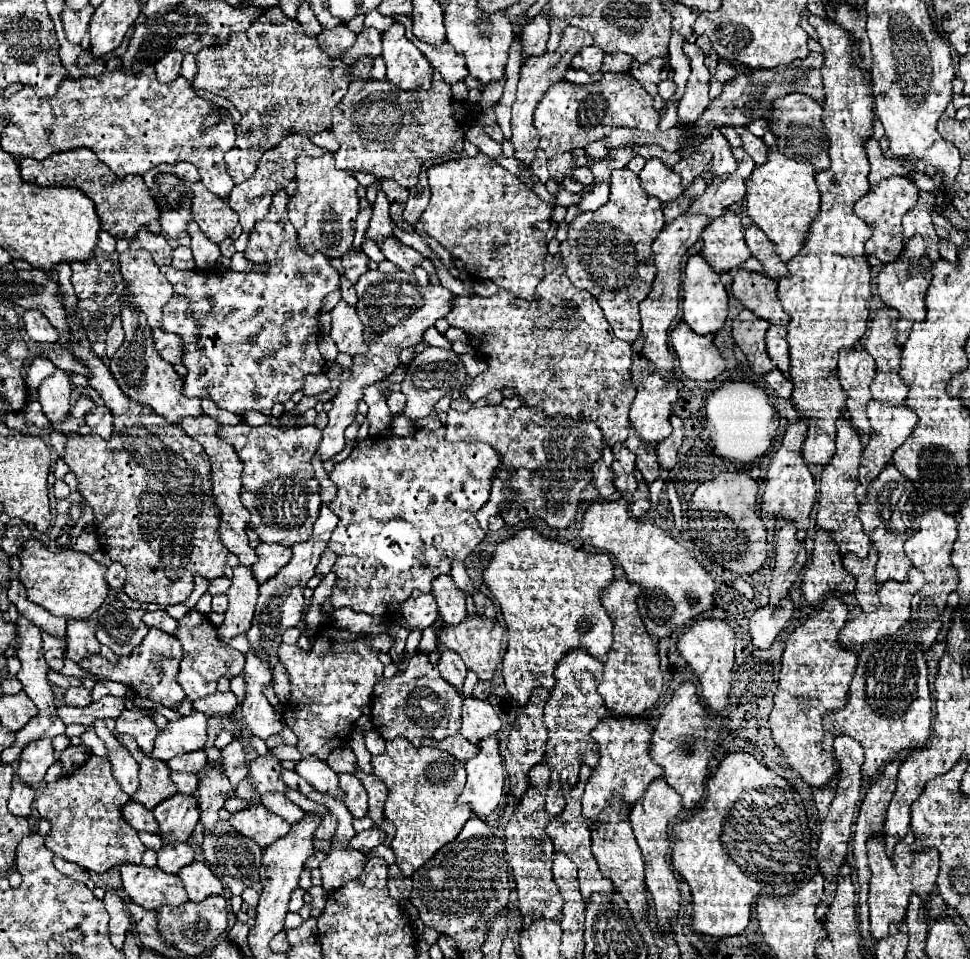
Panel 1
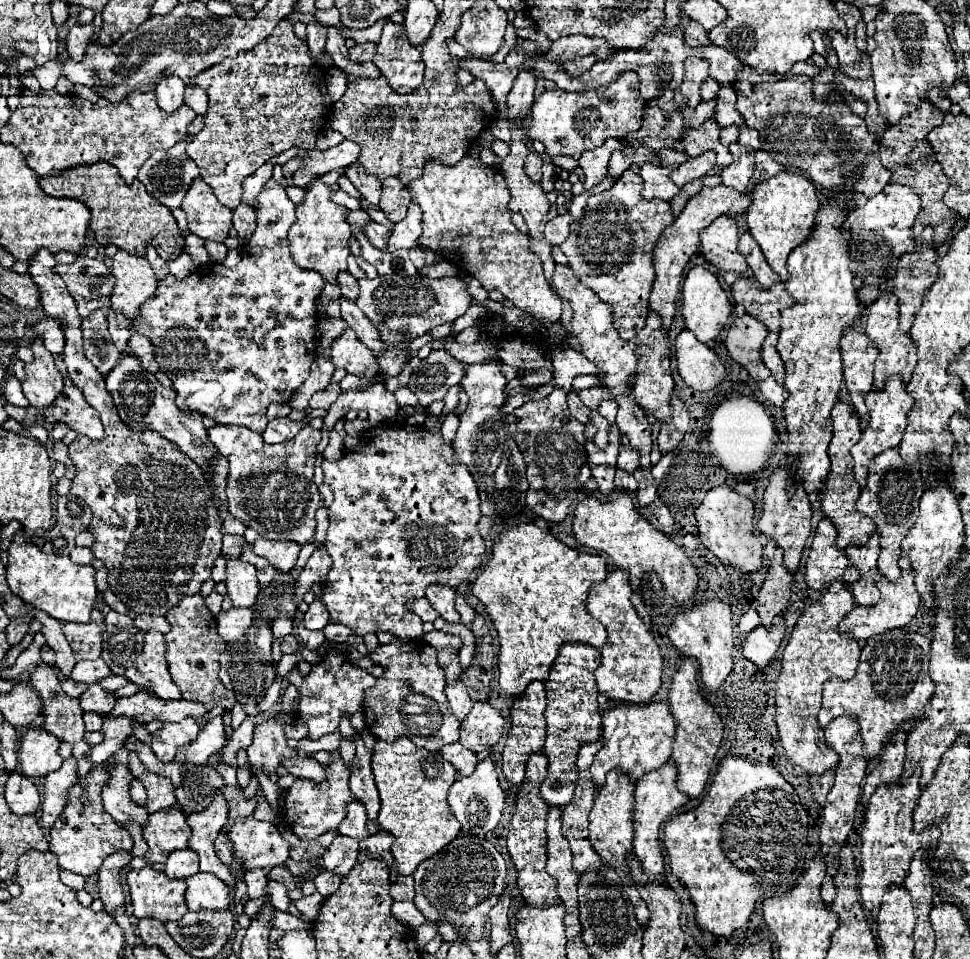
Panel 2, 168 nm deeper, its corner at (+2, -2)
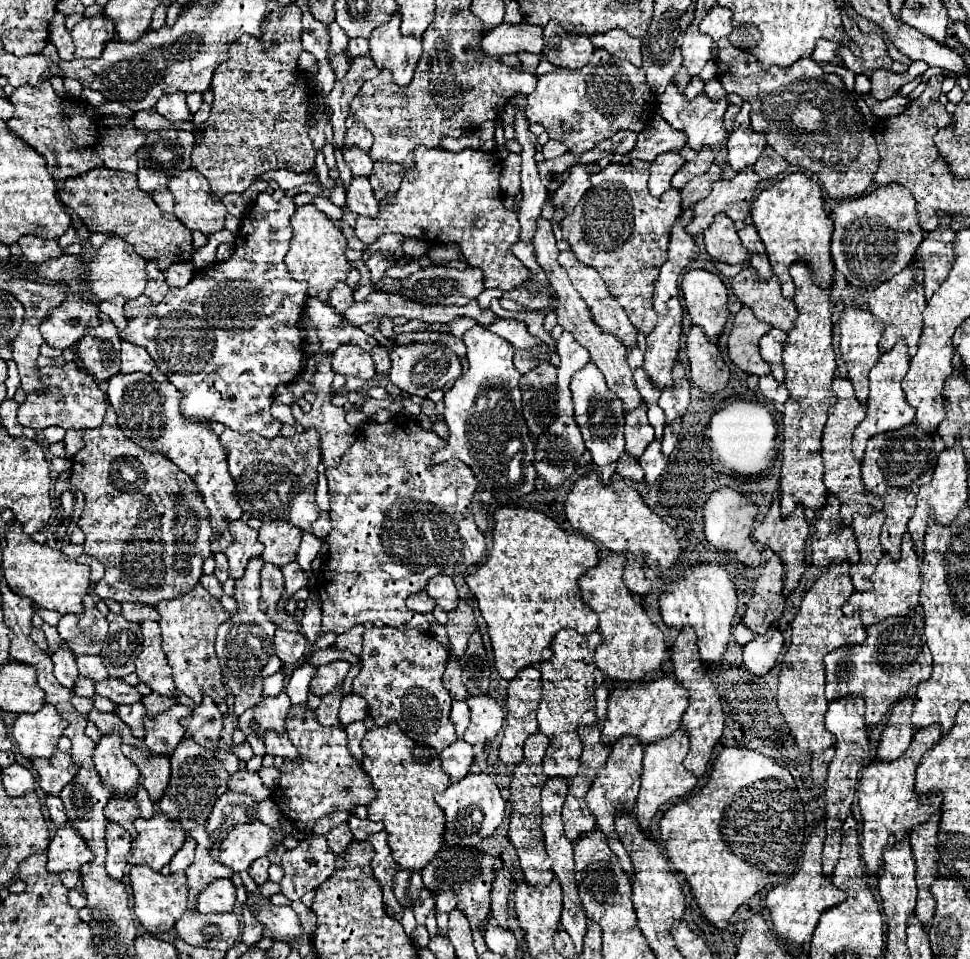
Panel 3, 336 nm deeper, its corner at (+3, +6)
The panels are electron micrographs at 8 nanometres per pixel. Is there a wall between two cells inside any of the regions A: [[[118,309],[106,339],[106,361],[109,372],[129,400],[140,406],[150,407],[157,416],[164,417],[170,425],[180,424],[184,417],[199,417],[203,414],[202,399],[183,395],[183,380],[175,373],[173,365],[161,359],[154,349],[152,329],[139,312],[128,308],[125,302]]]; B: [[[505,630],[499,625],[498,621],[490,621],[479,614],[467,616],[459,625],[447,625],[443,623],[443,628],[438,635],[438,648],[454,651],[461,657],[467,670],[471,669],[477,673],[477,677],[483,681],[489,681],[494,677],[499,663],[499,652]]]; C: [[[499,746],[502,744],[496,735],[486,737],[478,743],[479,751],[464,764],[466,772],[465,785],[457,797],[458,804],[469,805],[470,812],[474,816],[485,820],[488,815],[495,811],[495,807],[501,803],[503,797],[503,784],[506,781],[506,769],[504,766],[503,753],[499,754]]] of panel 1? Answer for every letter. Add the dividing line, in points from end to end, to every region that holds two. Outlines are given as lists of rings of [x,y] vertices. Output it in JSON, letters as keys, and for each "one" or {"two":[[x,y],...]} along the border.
{"A":{"two":[[118,312],[124,339],[114,355],[106,359]]},"B":"one","C":"one"}

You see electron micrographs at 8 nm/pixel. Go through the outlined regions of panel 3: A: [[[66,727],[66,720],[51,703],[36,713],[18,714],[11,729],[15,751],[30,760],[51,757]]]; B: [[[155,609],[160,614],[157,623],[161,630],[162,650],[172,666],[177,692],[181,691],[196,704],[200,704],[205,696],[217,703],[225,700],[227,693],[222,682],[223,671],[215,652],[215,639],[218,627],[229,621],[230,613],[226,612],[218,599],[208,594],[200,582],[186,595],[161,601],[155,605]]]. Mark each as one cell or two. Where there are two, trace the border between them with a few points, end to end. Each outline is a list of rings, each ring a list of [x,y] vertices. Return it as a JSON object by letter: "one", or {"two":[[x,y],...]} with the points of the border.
{"A":"one","B":"one"}

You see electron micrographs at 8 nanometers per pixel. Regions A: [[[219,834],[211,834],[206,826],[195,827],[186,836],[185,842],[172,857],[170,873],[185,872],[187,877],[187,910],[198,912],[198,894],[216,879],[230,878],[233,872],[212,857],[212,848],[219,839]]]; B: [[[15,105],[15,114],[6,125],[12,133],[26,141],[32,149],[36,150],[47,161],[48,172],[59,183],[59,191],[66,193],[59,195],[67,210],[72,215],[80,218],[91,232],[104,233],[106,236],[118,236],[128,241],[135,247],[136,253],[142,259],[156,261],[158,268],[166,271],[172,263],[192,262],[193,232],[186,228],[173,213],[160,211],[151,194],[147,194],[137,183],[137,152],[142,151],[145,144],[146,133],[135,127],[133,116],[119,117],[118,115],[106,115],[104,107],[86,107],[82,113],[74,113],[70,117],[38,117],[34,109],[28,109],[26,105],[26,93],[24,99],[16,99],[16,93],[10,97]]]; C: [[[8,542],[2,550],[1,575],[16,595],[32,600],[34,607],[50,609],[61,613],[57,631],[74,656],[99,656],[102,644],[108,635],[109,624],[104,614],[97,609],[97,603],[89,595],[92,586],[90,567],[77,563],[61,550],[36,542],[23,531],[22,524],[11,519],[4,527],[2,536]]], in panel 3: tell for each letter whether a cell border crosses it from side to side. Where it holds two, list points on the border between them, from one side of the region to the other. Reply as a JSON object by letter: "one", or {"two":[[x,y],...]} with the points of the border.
{"A":{"two":[[188,834],[196,846],[192,861],[185,869],[185,872]]},"B":{"two":[[136,174],[124,170],[97,166],[84,174],[65,178],[59,183]]},"C":{"two":[[87,593],[82,598],[82,609],[78,613],[66,613],[62,616]]}}

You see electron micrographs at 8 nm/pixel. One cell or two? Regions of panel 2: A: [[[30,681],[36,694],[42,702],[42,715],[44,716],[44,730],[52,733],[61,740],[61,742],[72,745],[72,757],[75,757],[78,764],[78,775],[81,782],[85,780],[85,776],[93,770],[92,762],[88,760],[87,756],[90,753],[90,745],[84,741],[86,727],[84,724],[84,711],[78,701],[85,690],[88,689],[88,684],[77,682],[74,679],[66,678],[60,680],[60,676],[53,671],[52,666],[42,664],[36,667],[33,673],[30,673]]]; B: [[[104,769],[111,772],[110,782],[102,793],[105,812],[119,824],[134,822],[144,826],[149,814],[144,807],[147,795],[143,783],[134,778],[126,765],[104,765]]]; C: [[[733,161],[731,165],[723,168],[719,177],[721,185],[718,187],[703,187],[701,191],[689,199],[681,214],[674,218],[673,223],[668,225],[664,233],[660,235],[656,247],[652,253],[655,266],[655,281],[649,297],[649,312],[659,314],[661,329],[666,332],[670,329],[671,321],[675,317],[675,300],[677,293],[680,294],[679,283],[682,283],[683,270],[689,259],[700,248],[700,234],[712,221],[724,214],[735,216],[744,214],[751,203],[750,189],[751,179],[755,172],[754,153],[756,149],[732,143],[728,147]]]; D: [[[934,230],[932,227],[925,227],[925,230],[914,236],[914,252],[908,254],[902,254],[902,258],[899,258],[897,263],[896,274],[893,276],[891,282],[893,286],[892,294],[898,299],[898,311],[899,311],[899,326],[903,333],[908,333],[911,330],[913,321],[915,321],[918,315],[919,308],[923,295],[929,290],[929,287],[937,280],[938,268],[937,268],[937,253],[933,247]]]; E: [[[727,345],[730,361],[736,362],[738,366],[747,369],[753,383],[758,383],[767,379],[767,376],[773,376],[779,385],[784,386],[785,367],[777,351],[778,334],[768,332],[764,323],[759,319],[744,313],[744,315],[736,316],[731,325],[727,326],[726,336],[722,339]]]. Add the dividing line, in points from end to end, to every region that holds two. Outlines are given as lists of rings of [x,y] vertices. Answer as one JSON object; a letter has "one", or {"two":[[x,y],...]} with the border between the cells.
{"A":{"two":[[61,680],[61,687],[70,696],[77,698]]},"B":{"two":[[133,777],[128,785],[128,794],[132,800],[143,806]]},"C":{"two":[[721,184],[731,186],[741,192],[748,191]]},"D":"one","E":{"two":[[768,332],[761,345],[760,357],[772,375]]}}

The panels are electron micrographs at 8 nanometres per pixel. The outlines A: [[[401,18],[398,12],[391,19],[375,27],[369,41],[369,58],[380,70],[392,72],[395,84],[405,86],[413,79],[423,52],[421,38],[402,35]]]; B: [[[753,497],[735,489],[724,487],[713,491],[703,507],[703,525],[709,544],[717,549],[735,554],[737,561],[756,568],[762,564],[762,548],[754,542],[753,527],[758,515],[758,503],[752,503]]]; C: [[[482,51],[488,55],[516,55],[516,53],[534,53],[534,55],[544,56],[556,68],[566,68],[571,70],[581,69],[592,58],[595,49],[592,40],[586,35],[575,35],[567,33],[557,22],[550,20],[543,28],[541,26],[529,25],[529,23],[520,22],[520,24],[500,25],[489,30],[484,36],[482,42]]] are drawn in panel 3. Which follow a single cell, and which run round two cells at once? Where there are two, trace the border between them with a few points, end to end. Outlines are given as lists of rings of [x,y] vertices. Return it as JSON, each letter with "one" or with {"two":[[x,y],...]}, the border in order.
{"A":"one","B":"one","C":{"two":[[543,28],[541,31],[543,55]]}}

